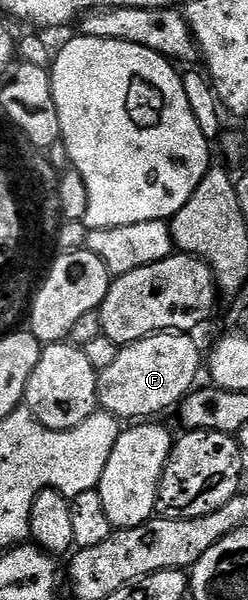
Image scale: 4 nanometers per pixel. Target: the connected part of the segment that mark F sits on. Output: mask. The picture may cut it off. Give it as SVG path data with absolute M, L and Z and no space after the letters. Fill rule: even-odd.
M158 332L124 345L115 363L107 366L107 370L100 372L97 377L100 407L122 421L137 422L142 418L156 417L153 416L156 412L172 404L173 407L180 405L198 383L197 371L203 368L203 352L201 356L193 338L180 332Z

